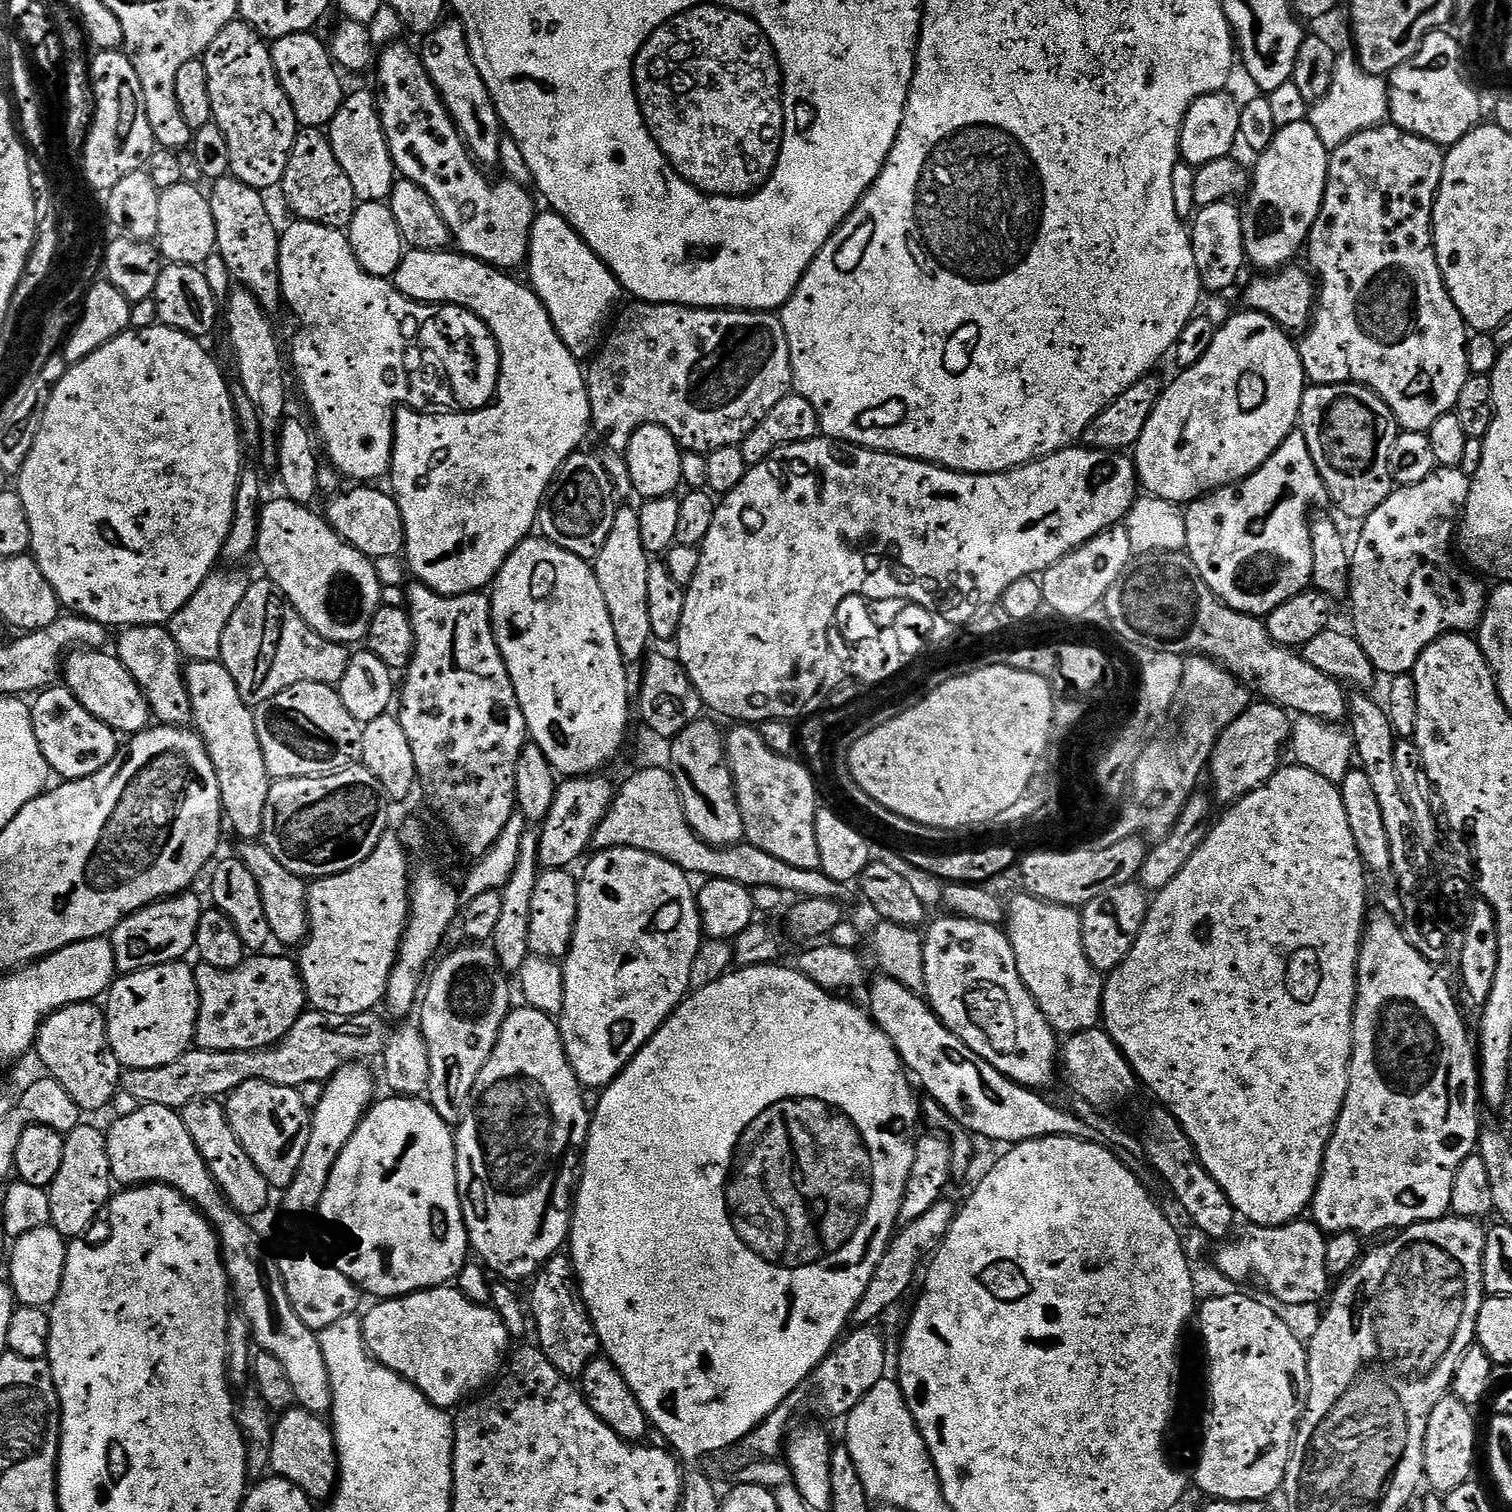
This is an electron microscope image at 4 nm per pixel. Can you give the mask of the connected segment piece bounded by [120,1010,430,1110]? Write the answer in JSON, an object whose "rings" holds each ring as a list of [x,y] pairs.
{"rings":[[[306,1010],[298,1022],[294,1022],[287,1036],[271,1048],[229,1052],[191,1048],[166,1067],[123,1069],[120,1088],[136,1102],[182,1110],[190,1101],[227,1097],[229,1092],[251,1080],[297,1090],[306,1086],[306,1082],[324,1084],[342,1066],[364,1062],[369,1059],[367,1056],[380,1056],[384,1052],[384,1072],[392,1087],[389,1089],[397,1096],[423,1097],[430,1082],[430,1054],[424,1032],[416,1022],[400,1022],[397,1028],[391,1028],[378,1013],[373,1010],[339,1016]]]}

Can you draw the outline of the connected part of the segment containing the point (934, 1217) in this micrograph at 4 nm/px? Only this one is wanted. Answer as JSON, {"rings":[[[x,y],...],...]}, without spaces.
{"rings":[[[941,1198],[922,1218],[911,1220],[909,1224],[903,1225],[893,1235],[891,1242],[888,1243],[886,1254],[882,1262],[878,1262],[878,1270],[874,1270],[874,1278],[870,1286],[866,1286],[866,1294],[862,1294],[862,1302],[854,1310],[851,1323],[856,1326],[868,1326],[873,1323],[875,1316],[883,1314],[887,1308],[892,1308],[908,1292],[908,1287],[912,1284],[912,1279],[916,1276],[916,1267],[920,1264],[920,1256],[927,1257],[935,1253],[939,1248],[944,1235],[948,1233],[948,1227],[952,1225],[952,1220],[956,1217],[958,1208],[954,1203],[951,1204],[948,1198]]]}

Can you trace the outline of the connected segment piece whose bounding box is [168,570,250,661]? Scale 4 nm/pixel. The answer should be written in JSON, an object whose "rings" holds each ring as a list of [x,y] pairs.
{"rings":[[[240,570],[214,572],[204,580],[194,596],[168,623],[168,629],[180,653],[189,661],[217,661],[220,657],[222,634],[233,617],[234,610],[245,597],[250,578]]]}

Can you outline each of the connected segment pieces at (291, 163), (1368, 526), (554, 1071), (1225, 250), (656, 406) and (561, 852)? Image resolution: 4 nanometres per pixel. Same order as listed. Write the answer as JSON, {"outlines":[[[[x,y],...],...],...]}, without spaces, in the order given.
{"outlines":[[[[300,128],[297,131],[292,152],[288,155],[286,174],[282,181],[283,188],[284,200],[293,212],[293,217],[322,226],[347,229],[358,207],[354,186],[350,186],[346,170],[338,166],[338,158],[334,158],[334,150],[327,135],[318,128]]],[[[1437,467],[1435,472],[1430,474],[1430,478],[1426,478],[1417,484],[1406,484],[1397,487],[1388,495],[1386,502],[1382,502],[1382,506],[1378,506],[1378,510],[1374,510],[1374,514],[1370,514],[1359,525],[1360,537],[1357,538],[1356,544],[1351,549],[1352,557],[1352,575],[1350,577],[1350,601],[1352,600],[1352,624],[1354,635],[1362,649],[1366,652],[1366,657],[1370,658],[1370,662],[1376,668],[1377,673],[1383,674],[1385,677],[1403,676],[1411,673],[1415,668],[1418,658],[1422,654],[1422,650],[1426,650],[1426,646],[1434,643],[1439,636],[1447,636],[1450,632],[1458,632],[1468,634],[1479,625],[1480,620],[1484,617],[1484,608],[1488,605],[1488,592],[1484,588],[1485,581],[1483,579],[1475,580],[1468,572],[1463,572],[1458,565],[1452,561],[1452,535],[1453,540],[1458,532],[1458,521],[1461,519],[1464,507],[1468,501],[1468,495],[1472,489],[1472,481],[1466,473],[1460,471],[1459,468],[1441,468]]],[[[527,1006],[513,1007],[506,1022],[502,1022],[498,1042],[494,1046],[486,1066],[482,1066],[482,1070],[474,1082],[468,1106],[464,1109],[464,1117],[460,1119],[454,1132],[456,1138],[456,1181],[458,1182],[464,1225],[468,1231],[468,1243],[471,1251],[475,1255],[477,1252],[481,1256],[477,1257],[486,1265],[487,1271],[492,1274],[497,1272],[495,1275],[501,1280],[517,1282],[516,1280],[526,1279],[525,1281],[527,1281],[529,1278],[535,1277],[536,1273],[540,1271],[540,1265],[545,1264],[550,1257],[557,1255],[563,1249],[560,1248],[563,1244],[565,1247],[569,1243],[572,1231],[572,1206],[578,1187],[578,1177],[582,1171],[584,1147],[588,1145],[590,1108],[589,1105],[588,1108],[584,1105],[583,1094],[585,1095],[581,1082],[574,1074],[568,1061],[568,1055],[560,1037],[559,1023],[542,1010],[534,1010]]],[[[1219,200],[1210,206],[1200,208],[1190,220],[1194,262],[1198,262],[1200,286],[1205,293],[1224,292],[1227,288],[1234,287],[1240,271],[1246,268],[1244,217],[1241,209],[1236,209],[1234,205],[1235,203]]],[[[632,302],[632,305],[618,316],[615,317],[598,351],[591,357],[592,365],[587,365],[586,368],[591,427],[600,435],[600,440],[608,447],[606,449],[609,453],[627,453],[630,438],[647,424],[657,424],[670,430],[670,434],[674,434],[684,452],[707,454],[719,448],[738,446],[744,441],[746,434],[750,434],[750,430],[754,430],[754,426],[758,426],[758,422],[762,422],[762,418],[766,418],[766,414],[770,414],[770,410],[774,410],[774,406],[778,406],[778,402],[782,402],[782,398],[793,391],[790,346],[786,342],[786,330],[776,312],[741,312],[730,308],[688,308],[685,304]]],[[[602,774],[591,776],[567,777],[558,785],[550,814],[539,829],[540,846],[538,856],[541,869],[558,872],[571,869],[572,863],[592,848],[592,839],[598,825],[604,820],[615,800],[615,785]]]]}

